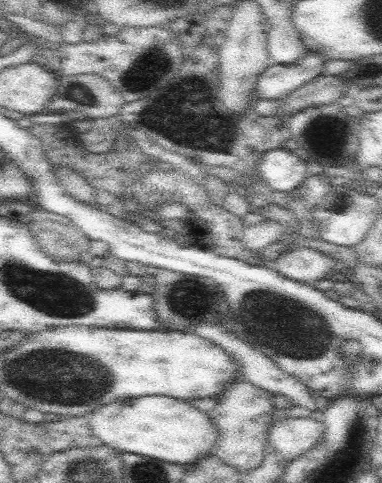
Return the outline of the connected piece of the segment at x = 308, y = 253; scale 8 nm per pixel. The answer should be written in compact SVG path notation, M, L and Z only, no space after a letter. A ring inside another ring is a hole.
M305 244L277 255L270 265L276 268L282 276L288 276L298 282L322 280L340 267L340 263L331 256L318 252Z

